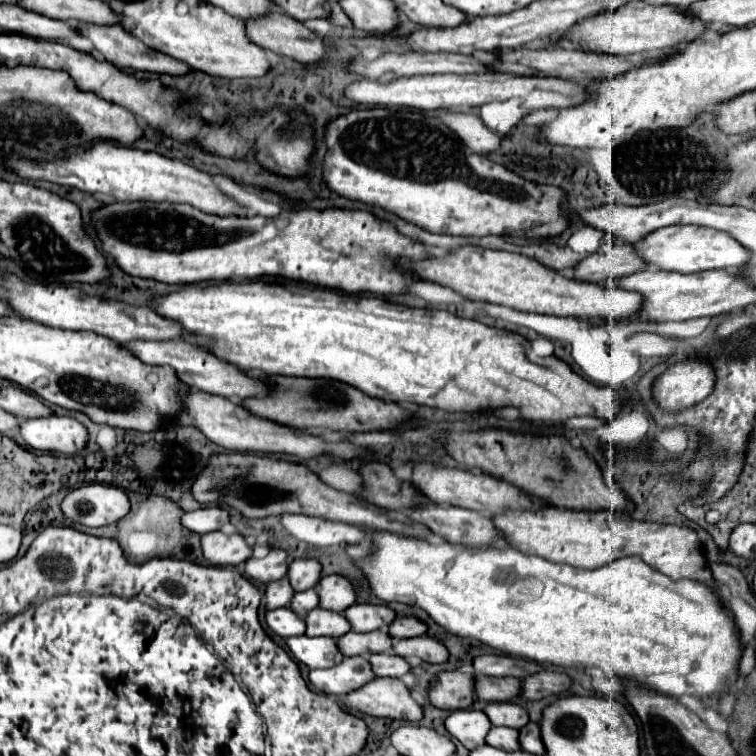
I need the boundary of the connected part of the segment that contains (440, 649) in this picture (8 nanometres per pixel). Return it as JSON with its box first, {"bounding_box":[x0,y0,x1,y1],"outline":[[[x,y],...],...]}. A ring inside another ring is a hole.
{"bounding_box":[393,635,449,663],"outline":[[[429,635],[413,639],[395,639],[393,649],[401,657],[419,657],[427,663],[445,663],[449,659],[447,647]]]}

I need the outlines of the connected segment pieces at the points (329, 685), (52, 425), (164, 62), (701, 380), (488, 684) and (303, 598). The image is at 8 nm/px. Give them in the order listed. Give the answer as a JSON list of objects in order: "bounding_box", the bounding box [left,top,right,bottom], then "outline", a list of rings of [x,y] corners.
[{"bounding_box":[309,657,375,697],"outline":[[[345,657],[337,667],[311,671],[309,679],[319,691],[345,697],[349,691],[361,689],[365,683],[375,679],[375,675],[365,657]]]},{"bounding_box":[21,417,89,455],"outline":[[[41,417],[21,421],[21,437],[37,451],[75,455],[87,447],[89,431],[73,417]]]},{"bounding_box":[79,25,193,75],"outline":[[[81,25],[79,33],[87,39],[93,41],[93,45],[97,47],[97,51],[111,63],[115,63],[121,69],[137,69],[137,71],[149,71],[149,73],[167,73],[167,75],[187,75],[193,69],[169,55],[161,55],[161,51],[153,51],[151,47],[145,47],[145,43],[141,43],[141,39],[137,39],[135,35],[129,35],[129,31],[125,31],[121,25],[115,27],[99,27],[99,25]]]},{"bounding_box":[653,359,713,411],"outline":[[[689,359],[659,375],[653,385],[653,393],[661,407],[679,411],[705,399],[713,391],[713,383],[713,367],[705,361]]]},{"bounding_box":[477,675,521,701],"outline":[[[477,675],[477,699],[485,701],[515,701],[521,691],[521,679],[517,677],[489,677]]]},{"bounding_box":[289,589,317,617],"outline":[[[309,589],[309,591],[301,591],[295,593],[291,605],[289,605],[299,617],[303,617],[305,613],[317,609],[317,589]]]}]

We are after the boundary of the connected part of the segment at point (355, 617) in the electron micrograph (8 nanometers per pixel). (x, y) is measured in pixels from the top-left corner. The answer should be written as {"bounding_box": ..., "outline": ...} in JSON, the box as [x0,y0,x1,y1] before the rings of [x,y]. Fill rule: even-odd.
{"bounding_box":[345,605,395,633],"outline":[[[351,605],[345,611],[345,617],[351,621],[353,631],[359,633],[367,633],[367,631],[375,631],[375,629],[387,629],[389,623],[393,623],[395,619],[395,611],[389,609],[387,605]]]}

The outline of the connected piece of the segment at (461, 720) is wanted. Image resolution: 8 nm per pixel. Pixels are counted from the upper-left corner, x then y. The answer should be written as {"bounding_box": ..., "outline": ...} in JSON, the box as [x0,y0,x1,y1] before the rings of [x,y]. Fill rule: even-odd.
{"bounding_box":[445,709,491,751],"outline":[[[461,709],[453,711],[447,717],[445,727],[455,739],[459,739],[469,751],[473,751],[473,747],[481,747],[485,743],[485,737],[491,729],[491,721],[483,711]]]}

